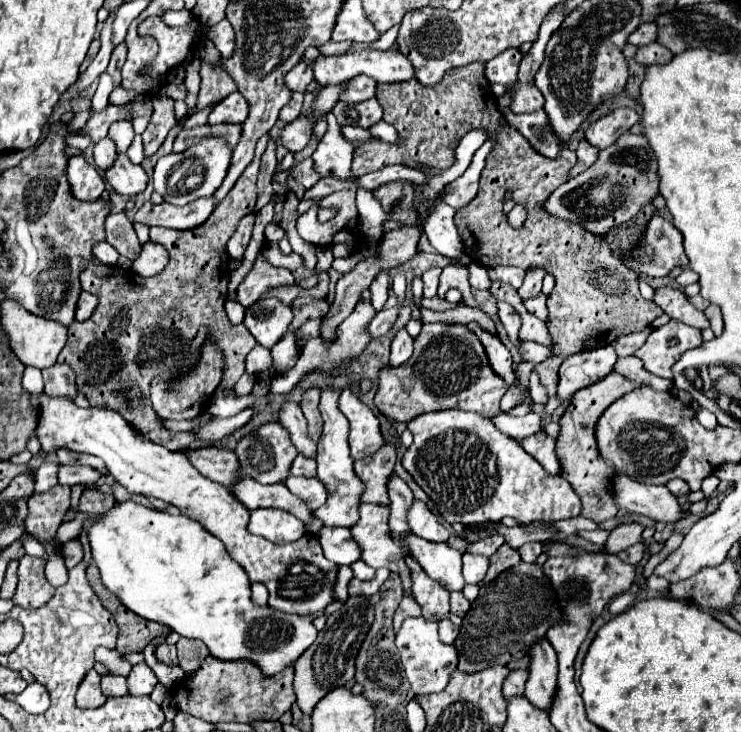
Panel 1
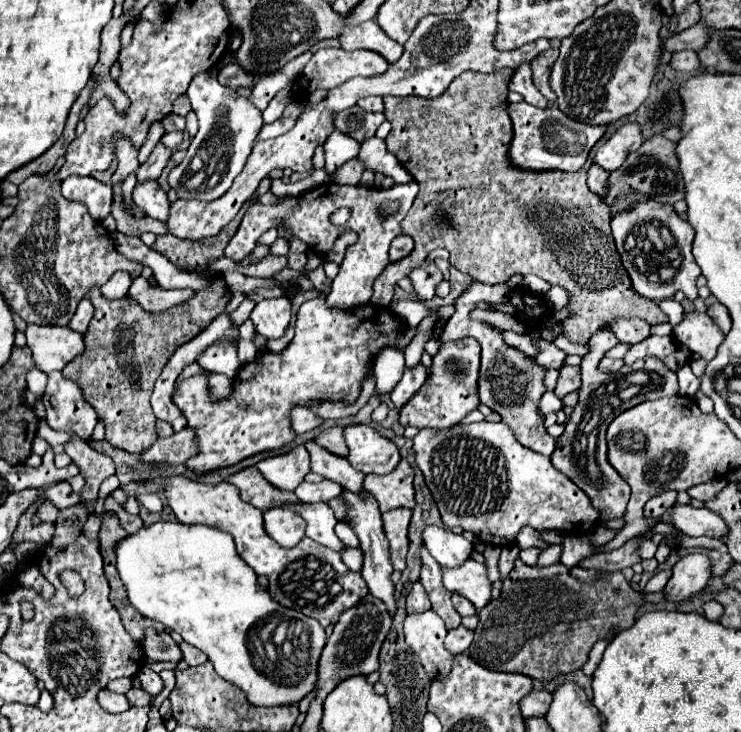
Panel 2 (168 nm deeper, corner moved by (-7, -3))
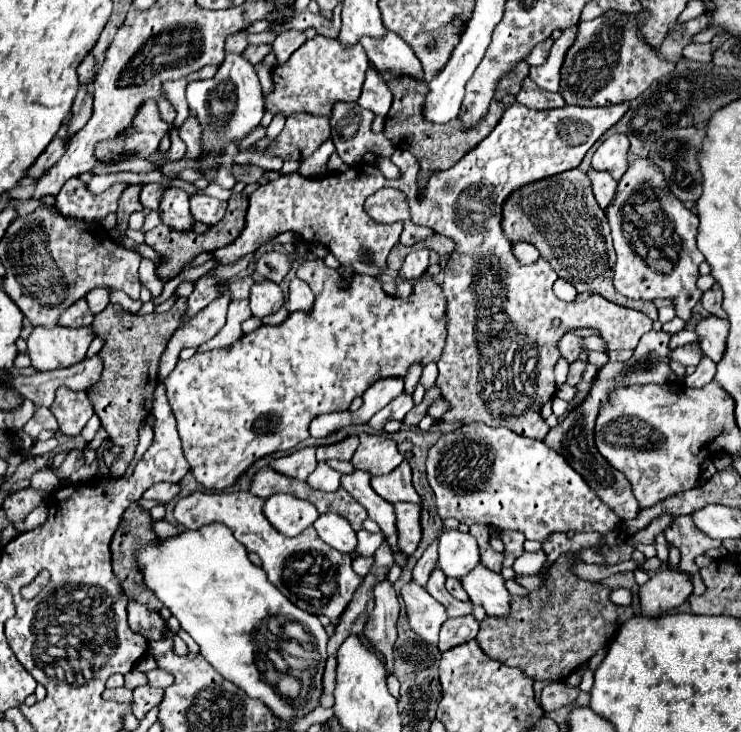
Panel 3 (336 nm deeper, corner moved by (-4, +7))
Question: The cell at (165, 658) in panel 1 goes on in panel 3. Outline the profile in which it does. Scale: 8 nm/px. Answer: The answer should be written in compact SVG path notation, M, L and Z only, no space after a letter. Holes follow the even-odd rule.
M129 601L127 611L129 611L129 627L141 633L147 641L159 641L165 637L167 623L159 613L149 611L147 605L137 601Z

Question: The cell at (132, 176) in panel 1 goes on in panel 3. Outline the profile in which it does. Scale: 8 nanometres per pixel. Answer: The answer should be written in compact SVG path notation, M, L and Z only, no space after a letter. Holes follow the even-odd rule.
M169 187L163 193L159 215L165 225L177 229L177 231L193 231L195 219L189 213L189 193L179 187Z

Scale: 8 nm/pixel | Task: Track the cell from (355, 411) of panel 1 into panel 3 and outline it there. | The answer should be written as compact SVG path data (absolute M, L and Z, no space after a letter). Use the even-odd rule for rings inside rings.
M361 433L359 441L361 445L351 459L357 469L367 471L371 475L387 475L397 469L397 465L401 465L403 455L397 451L393 439L387 439L385 435Z

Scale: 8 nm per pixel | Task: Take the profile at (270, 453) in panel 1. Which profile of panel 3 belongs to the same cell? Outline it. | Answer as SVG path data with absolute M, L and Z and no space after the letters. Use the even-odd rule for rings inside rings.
M305 447L305 449L299 449L299 451L287 455L287 457L279 457L271 463L271 467L277 473L305 481L305 477L309 477L309 473L313 473L313 469L317 467L315 447Z

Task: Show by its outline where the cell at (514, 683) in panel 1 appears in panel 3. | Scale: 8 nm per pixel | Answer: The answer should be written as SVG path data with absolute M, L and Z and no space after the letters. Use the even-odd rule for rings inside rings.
M553 681L543 687L541 705L543 711L555 711L561 707L571 707L579 697L579 687L567 687L563 681Z

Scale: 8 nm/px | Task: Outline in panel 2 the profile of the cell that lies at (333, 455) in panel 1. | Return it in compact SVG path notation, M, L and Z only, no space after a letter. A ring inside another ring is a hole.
M342 489L340 499L344 499L344 503L348 503L348 525L358 535L360 547L364 551L362 577L368 583L370 593L376 595L378 599L382 599L386 603L390 615L394 615L396 603L394 603L394 583L390 581L392 565L390 565L390 555L388 555L388 539L382 529L382 519L380 519L380 509L376 507L376 499L374 499L374 495L368 495L368 491L364 491L364 489L360 493L352 493L348 489Z

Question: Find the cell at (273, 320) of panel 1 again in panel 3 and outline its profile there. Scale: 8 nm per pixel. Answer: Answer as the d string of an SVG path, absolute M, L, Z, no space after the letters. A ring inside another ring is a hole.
M265 279L251 287L249 305L255 317L265 317L275 313L283 305L283 291L277 283Z

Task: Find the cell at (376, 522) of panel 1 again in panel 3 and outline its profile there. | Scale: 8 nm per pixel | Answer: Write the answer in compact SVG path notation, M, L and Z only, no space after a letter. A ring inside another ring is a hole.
M397 503L397 531L399 531L399 549L405 555L411 555L421 541L421 505Z

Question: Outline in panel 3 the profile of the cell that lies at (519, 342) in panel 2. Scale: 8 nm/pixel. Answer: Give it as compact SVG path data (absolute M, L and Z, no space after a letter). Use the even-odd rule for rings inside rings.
M567 333L561 341L559 341L559 351L561 351L561 357L571 365L579 359L581 353L587 353L587 351L596 350L604 352L605 343L599 337L579 337L575 333Z

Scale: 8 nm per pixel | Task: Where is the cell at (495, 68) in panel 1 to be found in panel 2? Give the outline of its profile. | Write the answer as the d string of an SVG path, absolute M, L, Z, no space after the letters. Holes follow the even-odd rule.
M520 63L520 67L514 69L512 79L510 79L510 83L508 83L508 89L520 93L530 105L536 105L536 107L548 107L548 105L550 105L550 103L540 95L540 91L536 91L536 87L534 87L534 83L532 83L532 71L530 71L530 65L528 65L528 63Z

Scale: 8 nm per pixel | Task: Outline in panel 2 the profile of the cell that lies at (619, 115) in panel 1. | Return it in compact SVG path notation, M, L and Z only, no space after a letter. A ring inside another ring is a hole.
M626 123L604 145L600 145L596 149L594 161L600 167L604 167L606 171L614 171L624 163L624 159L630 151L634 151L642 145L642 141L644 141L644 137L642 137L640 125L638 123Z

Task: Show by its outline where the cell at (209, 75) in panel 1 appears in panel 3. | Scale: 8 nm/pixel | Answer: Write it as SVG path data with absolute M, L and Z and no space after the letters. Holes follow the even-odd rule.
M263 43L263 45L249 45L249 47L243 51L243 55L245 55L253 65L261 63L267 53L271 53L271 45L265 45L265 43Z

